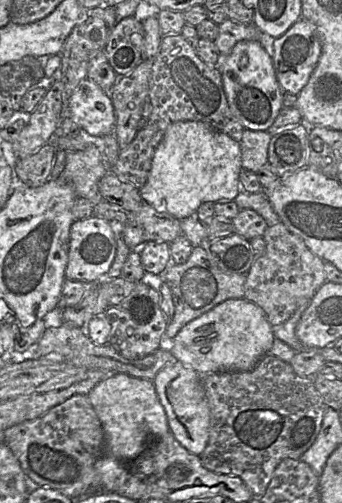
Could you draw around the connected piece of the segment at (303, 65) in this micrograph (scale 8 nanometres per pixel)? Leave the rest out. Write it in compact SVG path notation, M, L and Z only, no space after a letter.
M304 18L295 22L282 36L275 38L272 59L277 80L284 93L298 95L301 92L319 61L321 49L316 26Z

